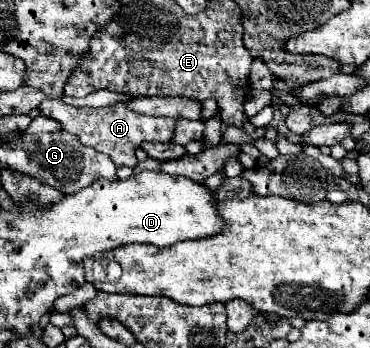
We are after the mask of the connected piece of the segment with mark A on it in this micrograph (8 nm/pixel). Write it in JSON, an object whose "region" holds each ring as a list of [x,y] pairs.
{"region":[[[44,99],[40,103],[40,115],[56,119],[64,131],[74,133],[84,145],[94,147],[98,153],[106,153],[116,167],[136,167],[134,151],[144,141],[170,141],[174,131],[174,119],[168,117],[154,117],[154,115],[140,115],[132,111],[126,103],[118,101],[112,107],[74,107],[66,105],[62,99]]]}

